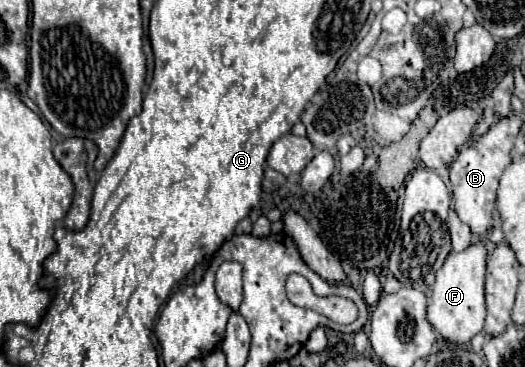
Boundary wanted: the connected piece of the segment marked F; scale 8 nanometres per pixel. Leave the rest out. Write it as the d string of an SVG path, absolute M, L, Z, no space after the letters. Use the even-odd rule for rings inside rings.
M472 242L462 252L452 250L442 268L436 272L436 282L432 286L432 302L428 306L428 320L444 340L454 344L468 344L478 332L482 332L486 318L484 276L486 246L482 242Z

